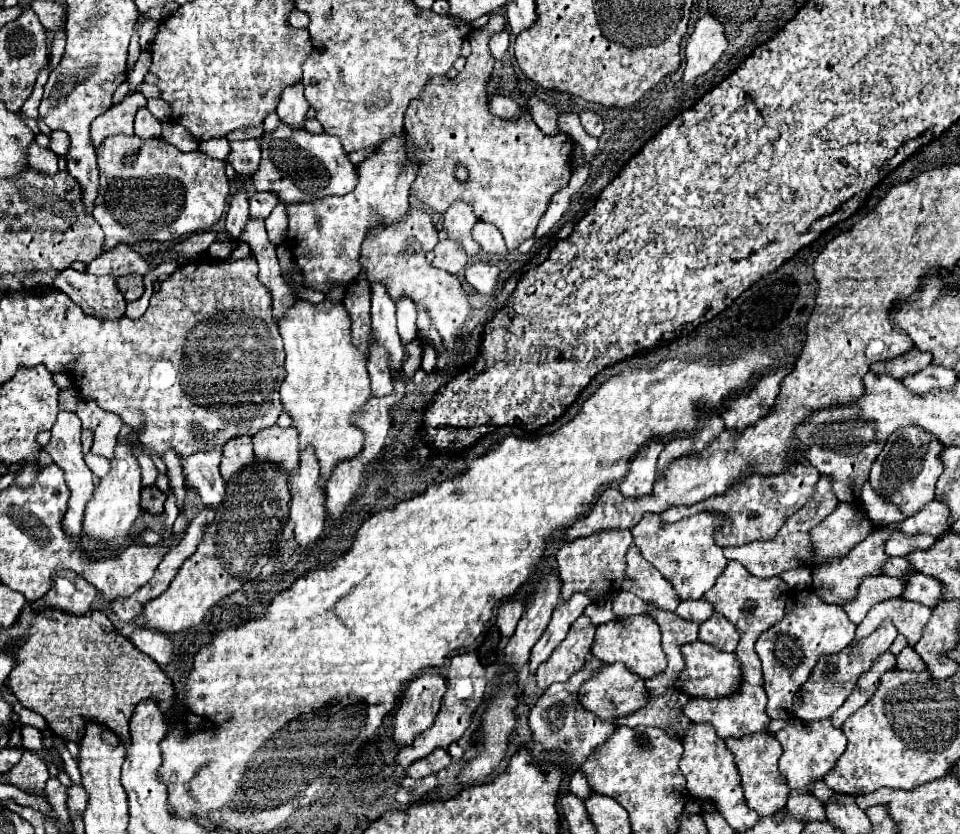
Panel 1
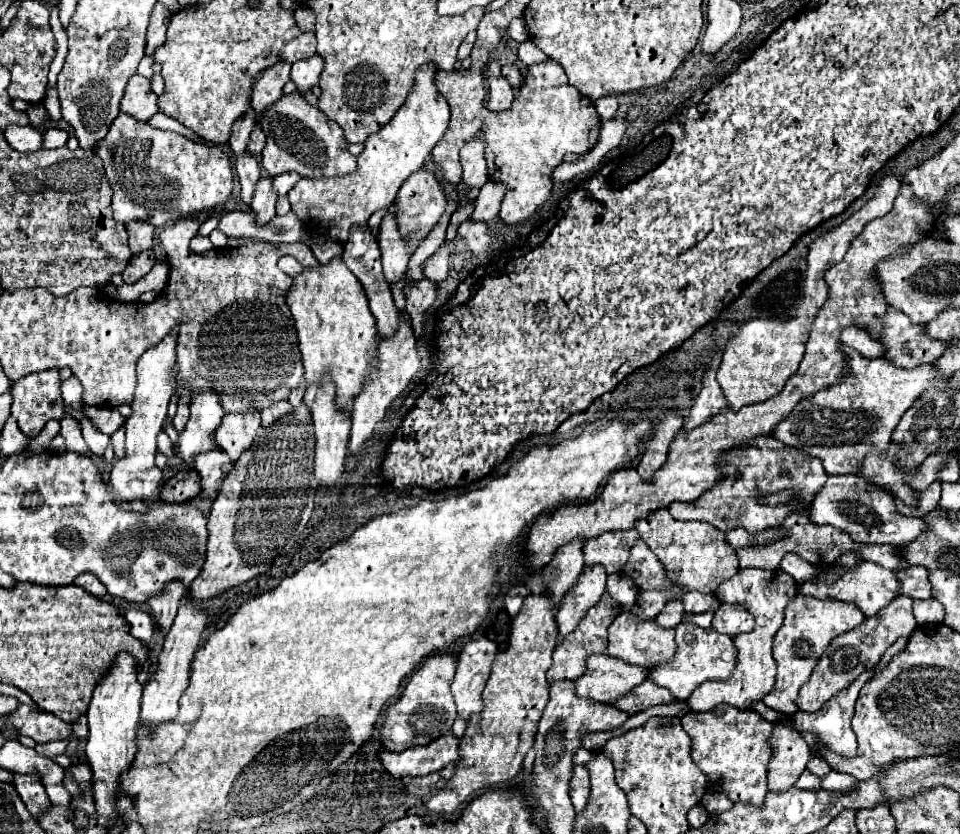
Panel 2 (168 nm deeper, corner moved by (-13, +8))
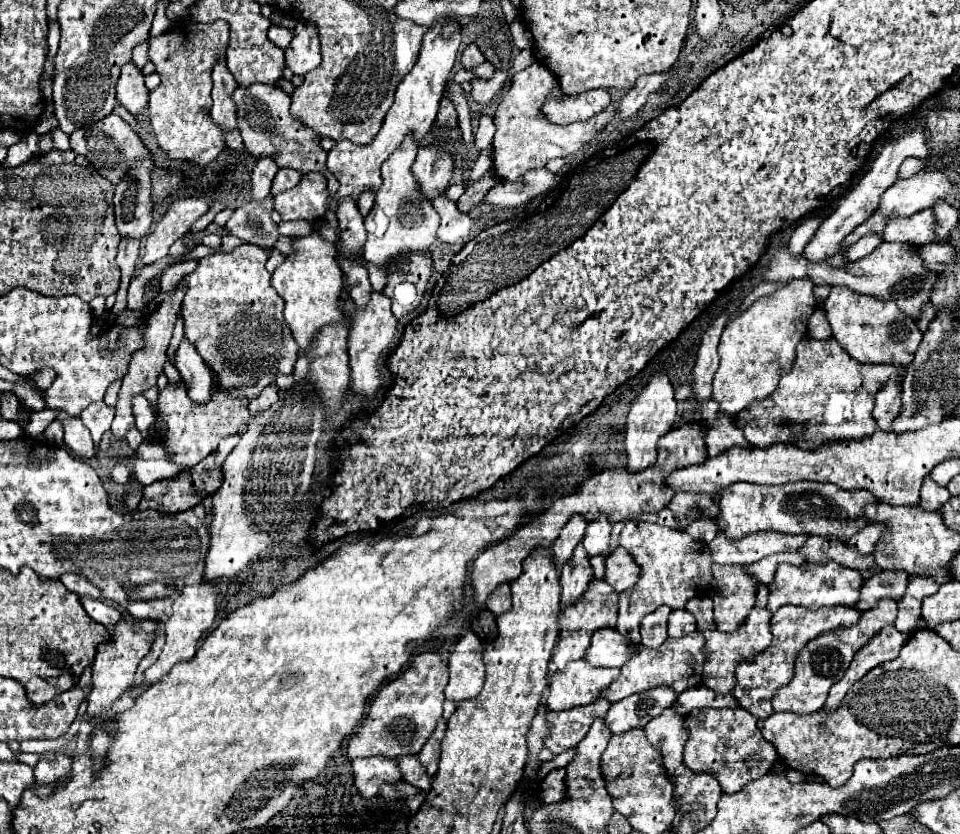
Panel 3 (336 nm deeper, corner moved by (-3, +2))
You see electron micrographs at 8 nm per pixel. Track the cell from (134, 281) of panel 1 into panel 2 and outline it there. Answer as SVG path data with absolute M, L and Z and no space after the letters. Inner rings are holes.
M145 250L145 252L139 252L139 254L133 254L131 260L127 262L127 268L123 272L123 280L125 284L133 284L137 282L139 278L143 278L155 264L155 256L151 250Z

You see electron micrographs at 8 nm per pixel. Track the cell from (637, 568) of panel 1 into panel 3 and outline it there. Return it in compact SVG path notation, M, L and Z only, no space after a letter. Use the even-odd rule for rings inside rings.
M617 546L615 552L611 552L605 560L605 582L613 586L615 592L623 592L635 586L635 580L639 580L639 574L641 570L637 562L621 546Z

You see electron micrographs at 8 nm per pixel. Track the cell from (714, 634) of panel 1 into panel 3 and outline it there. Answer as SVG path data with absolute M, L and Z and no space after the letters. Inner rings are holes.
M713 566L713 582L707 596L713 600L715 626L719 632L737 632L755 606L757 580L747 576L741 566Z

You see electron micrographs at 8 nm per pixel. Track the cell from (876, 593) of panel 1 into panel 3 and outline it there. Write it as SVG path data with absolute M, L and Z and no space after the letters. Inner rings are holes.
M837 562L827 564L801 564L801 566L787 566L779 564L775 572L775 580L769 584L771 596L767 608L775 612L779 606L793 604L793 606L805 606L809 610L817 610L823 606L855 606L859 602L859 592L863 586L863 576L859 570L845 568Z

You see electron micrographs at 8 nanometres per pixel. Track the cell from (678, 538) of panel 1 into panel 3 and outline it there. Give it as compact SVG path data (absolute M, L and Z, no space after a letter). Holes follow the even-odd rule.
M627 520L625 528L619 534L619 544L635 558L635 562L643 570L643 576L633 588L619 594L617 630L629 640L641 642L639 624L643 616L651 614L661 604L673 610L683 608L689 598L703 594L703 590L711 584L713 562L705 542L695 540L681 530L673 530L645 520Z

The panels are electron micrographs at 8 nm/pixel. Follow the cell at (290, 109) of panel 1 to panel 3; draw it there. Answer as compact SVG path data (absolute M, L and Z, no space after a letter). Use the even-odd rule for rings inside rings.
M299 22L295 28L295 38L285 50L285 64L293 74L305 76L321 64L321 48L315 26Z

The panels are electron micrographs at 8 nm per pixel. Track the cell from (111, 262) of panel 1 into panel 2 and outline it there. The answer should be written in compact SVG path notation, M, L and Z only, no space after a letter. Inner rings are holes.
M129 222L127 224L127 232L129 232L129 248L133 254L153 248L153 224L145 224L145 222Z

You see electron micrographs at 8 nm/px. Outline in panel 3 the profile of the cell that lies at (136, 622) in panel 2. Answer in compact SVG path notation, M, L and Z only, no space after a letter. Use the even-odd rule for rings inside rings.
M81 598L81 604L85 608L85 612L99 624L103 624L109 632L113 632L113 628L123 620L123 614L113 608L113 606L107 606L105 602L101 600L93 600L93 598Z

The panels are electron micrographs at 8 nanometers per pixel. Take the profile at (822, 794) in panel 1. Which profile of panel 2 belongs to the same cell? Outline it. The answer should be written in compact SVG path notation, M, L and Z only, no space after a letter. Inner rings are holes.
M811 756L809 764L807 764L807 770L811 770L815 776L823 778L823 776L827 776L831 772L831 766L821 756Z

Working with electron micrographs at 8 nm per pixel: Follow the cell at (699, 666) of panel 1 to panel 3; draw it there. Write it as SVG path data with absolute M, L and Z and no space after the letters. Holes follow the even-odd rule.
M691 632L683 638L667 638L659 648L649 650L643 648L637 656L633 656L629 662L623 664L621 676L601 692L601 698L607 698L609 702L619 702L635 692L643 692L655 686L671 686L675 694L679 696L687 688L695 686L699 682L699 674L705 664L705 654L703 654L703 634L701 632Z

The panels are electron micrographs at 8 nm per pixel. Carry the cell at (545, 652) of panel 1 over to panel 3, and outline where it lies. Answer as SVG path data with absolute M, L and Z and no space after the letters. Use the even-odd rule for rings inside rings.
M579 544L571 556L571 560L561 568L561 610L571 606L571 602L579 602L579 598L585 594L589 582L593 578L593 568L589 564L589 558Z

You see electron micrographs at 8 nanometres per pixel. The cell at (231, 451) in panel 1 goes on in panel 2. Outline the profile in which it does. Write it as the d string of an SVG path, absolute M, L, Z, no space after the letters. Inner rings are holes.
M259 412L225 414L219 428L213 434L213 442L221 450L225 450L235 462L241 456L241 452L245 452L251 446L259 428L261 428Z

